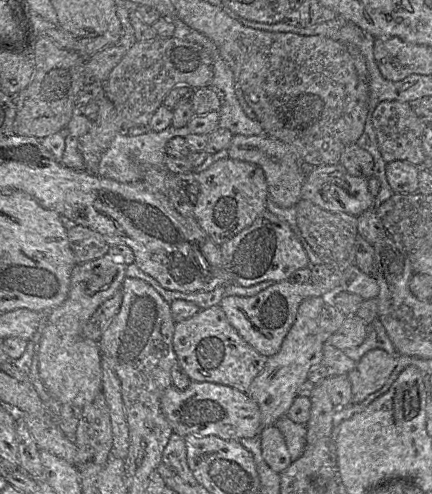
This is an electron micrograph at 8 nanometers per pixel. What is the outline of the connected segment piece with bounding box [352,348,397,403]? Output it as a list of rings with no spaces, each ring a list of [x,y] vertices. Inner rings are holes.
[[[374,348],[366,352],[356,365],[360,377],[360,390],[353,395],[352,403],[362,402],[369,394],[381,389],[396,363],[396,356],[383,349]]]

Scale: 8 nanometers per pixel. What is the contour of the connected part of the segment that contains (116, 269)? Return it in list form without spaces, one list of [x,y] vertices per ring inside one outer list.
[[[110,254],[76,264],[66,300],[48,316],[39,347],[39,376],[47,391],[61,404],[82,408],[102,392],[101,351],[97,341],[82,336],[82,329],[96,309],[121,289],[126,267]]]

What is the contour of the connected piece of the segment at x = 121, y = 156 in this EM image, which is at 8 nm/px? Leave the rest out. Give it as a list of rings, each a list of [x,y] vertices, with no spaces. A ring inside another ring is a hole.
[[[168,126],[162,131],[148,130],[146,133],[131,136],[127,132],[119,132],[113,139],[107,151],[101,156],[95,175],[113,179],[118,182],[128,183],[141,180],[142,170],[138,163],[148,167],[163,169],[167,156],[167,144],[176,136],[186,137],[190,134],[187,126],[181,128]],[[132,157],[135,163],[132,162]]]

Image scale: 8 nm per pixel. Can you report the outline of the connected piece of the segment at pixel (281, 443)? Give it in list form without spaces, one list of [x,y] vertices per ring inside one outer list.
[[[273,424],[262,426],[258,434],[262,457],[267,465],[277,473],[288,468],[292,459],[281,431]]]

